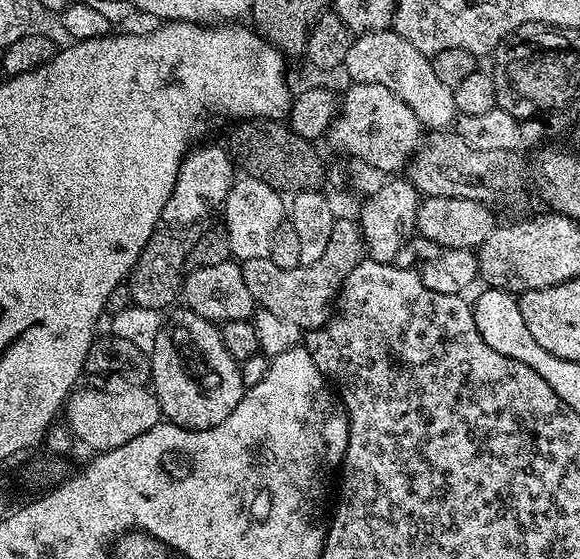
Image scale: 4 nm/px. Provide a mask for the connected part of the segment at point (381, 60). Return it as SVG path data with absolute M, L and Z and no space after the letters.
M366 31L352 40L349 52L343 64L343 71L355 83L374 83L383 85L395 93L419 117L422 128L445 129L458 116L453 96L453 88L443 85L439 77L435 77L435 69L430 56L419 53L411 41L399 37L396 31Z

